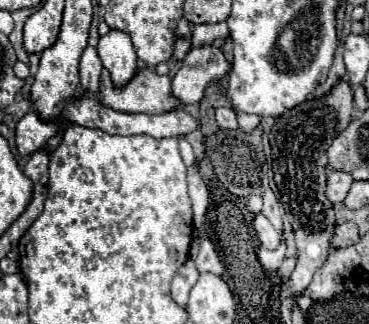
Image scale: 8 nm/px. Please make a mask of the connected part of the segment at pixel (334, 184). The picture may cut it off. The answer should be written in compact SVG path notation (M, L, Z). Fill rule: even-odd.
M331 170L327 174L327 192L325 192L327 200L331 204L339 204L347 196L351 184L353 184L353 178L347 172L333 172Z

